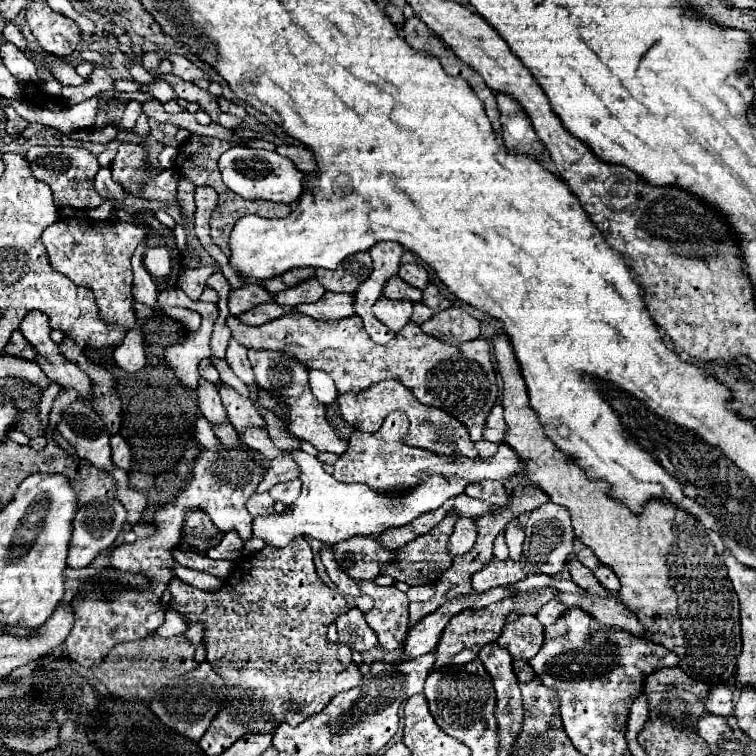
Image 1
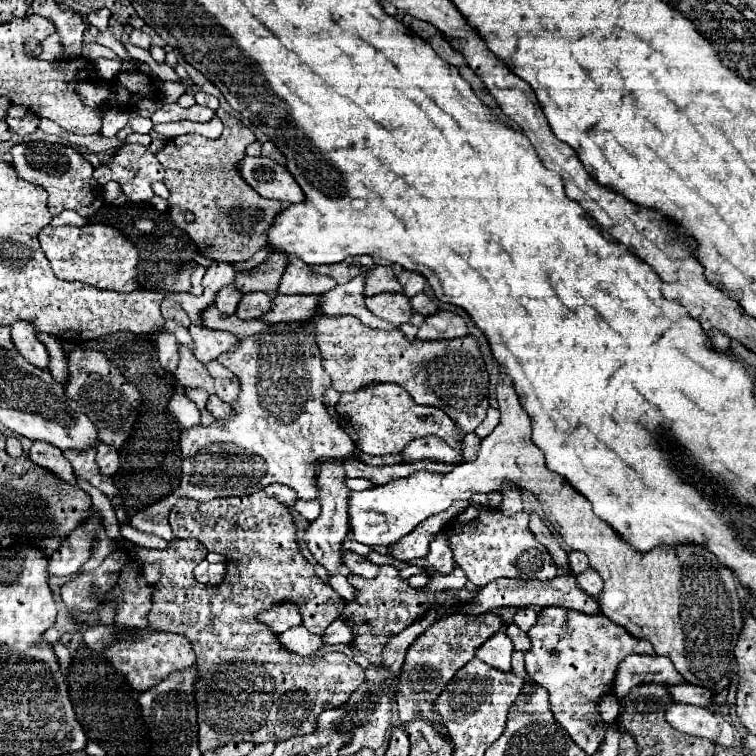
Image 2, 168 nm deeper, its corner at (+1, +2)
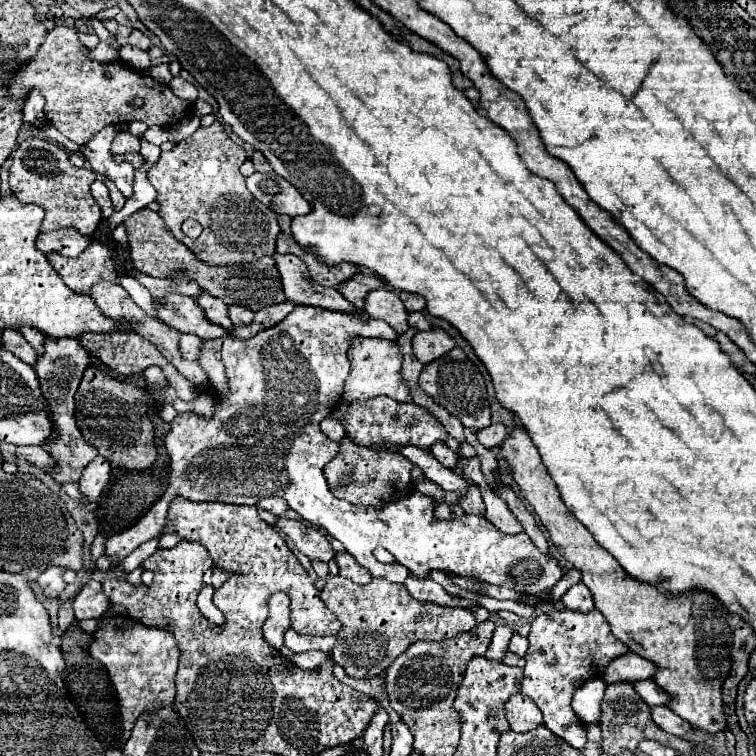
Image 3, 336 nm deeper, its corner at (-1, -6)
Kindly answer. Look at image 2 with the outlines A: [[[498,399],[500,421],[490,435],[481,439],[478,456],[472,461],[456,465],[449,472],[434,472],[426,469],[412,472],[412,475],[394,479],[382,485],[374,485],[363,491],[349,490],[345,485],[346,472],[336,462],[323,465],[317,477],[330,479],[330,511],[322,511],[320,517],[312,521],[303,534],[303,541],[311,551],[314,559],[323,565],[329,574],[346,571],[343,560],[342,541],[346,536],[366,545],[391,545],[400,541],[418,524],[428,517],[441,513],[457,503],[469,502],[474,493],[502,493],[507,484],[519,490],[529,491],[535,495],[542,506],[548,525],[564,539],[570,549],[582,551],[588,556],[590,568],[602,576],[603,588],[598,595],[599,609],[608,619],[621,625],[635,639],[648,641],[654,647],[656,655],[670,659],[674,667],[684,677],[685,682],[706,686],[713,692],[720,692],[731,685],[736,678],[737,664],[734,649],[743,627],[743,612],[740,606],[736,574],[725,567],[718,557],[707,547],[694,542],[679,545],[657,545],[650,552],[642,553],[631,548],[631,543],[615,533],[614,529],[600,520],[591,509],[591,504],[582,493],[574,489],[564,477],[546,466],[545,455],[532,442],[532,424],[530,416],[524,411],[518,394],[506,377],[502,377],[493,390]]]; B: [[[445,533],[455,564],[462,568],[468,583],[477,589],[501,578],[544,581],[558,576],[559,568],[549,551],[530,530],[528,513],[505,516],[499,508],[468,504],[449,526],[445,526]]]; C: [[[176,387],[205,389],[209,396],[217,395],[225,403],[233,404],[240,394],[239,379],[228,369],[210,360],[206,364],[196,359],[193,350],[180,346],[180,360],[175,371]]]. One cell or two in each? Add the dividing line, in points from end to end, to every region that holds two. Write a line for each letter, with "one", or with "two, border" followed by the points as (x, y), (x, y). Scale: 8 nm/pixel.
A: two, border (350, 490), (346, 502), (349, 535)
B: one
C: two, border (205, 364), (205, 369), (213, 378), (215, 393)

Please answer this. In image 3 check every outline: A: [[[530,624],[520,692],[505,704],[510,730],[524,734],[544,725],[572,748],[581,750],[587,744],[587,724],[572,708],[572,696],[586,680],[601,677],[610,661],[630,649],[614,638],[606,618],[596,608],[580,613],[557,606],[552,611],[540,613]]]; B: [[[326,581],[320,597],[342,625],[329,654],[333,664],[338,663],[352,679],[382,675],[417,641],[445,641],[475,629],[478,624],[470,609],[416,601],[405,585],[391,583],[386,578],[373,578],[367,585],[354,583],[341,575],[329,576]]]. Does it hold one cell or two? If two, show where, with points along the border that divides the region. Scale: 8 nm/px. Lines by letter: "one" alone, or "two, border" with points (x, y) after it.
A: two, border (519, 692), (525, 694), (537, 706), (542, 715), (543, 724)
B: one

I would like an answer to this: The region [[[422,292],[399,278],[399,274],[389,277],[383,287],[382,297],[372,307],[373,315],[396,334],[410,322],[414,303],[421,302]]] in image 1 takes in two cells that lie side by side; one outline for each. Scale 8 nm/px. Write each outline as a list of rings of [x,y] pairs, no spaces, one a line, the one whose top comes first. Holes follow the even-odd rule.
[[[393,274],[383,287],[382,296],[389,300],[407,300],[414,304],[421,302],[422,292],[400,279],[399,274]]]
[[[379,297],[372,307],[373,315],[396,334],[410,322],[414,304],[407,300],[389,300]]]

